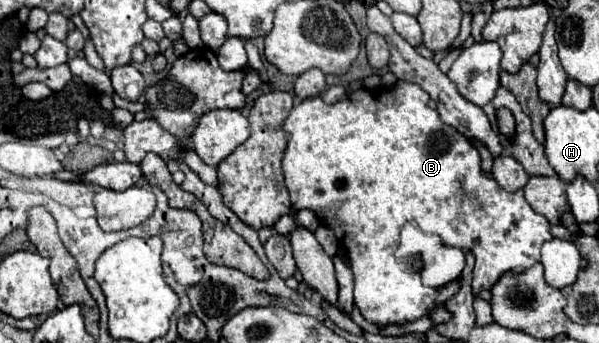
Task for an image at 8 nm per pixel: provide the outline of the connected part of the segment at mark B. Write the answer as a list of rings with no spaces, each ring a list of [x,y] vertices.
[[[397,81],[393,87],[383,87],[383,89],[359,89],[359,91],[353,91],[349,93],[343,101],[335,103],[335,105],[327,105],[321,97],[309,97],[309,99],[303,99],[299,105],[293,107],[293,111],[289,113],[289,117],[285,119],[285,125],[283,125],[283,131],[289,135],[289,141],[287,141],[287,147],[285,147],[285,155],[283,155],[283,173],[285,173],[285,185],[289,189],[289,195],[291,195],[291,205],[293,209],[311,209],[319,221],[327,227],[333,229],[341,249],[345,251],[345,255],[349,257],[351,261],[351,271],[353,271],[353,277],[355,277],[355,305],[359,307],[361,315],[371,321],[371,323],[377,323],[377,325],[391,325],[391,323],[409,323],[409,321],[415,321],[419,317],[423,317],[425,313],[431,311],[431,319],[433,323],[445,323],[449,321],[449,313],[445,311],[445,307],[439,307],[439,309],[433,309],[433,301],[439,293],[439,289],[431,289],[431,287],[423,287],[421,283],[421,277],[419,273],[413,273],[411,269],[411,261],[399,261],[393,257],[395,253],[395,247],[399,243],[399,233],[401,233],[401,227],[411,221],[415,225],[419,225],[421,231],[425,233],[435,233],[443,239],[445,245],[451,245],[451,247],[459,247],[463,251],[471,249],[475,253],[475,269],[473,269],[473,295],[477,295],[481,289],[491,289],[497,279],[507,273],[507,271],[525,271],[527,267],[531,267],[535,261],[539,261],[539,249],[545,241],[553,239],[553,235],[549,233],[549,221],[535,213],[529,203],[525,201],[523,197],[523,191],[515,191],[515,193],[507,193],[503,191],[497,181],[493,179],[493,175],[487,175],[481,171],[481,157],[479,157],[479,151],[471,145],[469,139],[465,139],[457,129],[445,125],[441,119],[439,119],[439,113],[435,109],[429,107],[429,93],[425,93],[421,87],[417,87],[415,83],[405,83],[405,81]]]

